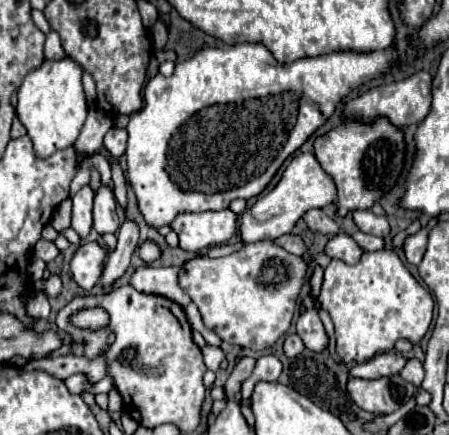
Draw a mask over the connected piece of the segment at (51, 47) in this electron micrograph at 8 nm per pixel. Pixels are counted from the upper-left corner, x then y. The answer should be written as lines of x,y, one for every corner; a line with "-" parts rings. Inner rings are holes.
51,31
47,35
47,43
45,43
45,57
47,59
61,59
63,57
63,47
61,47
61,39
55,31

